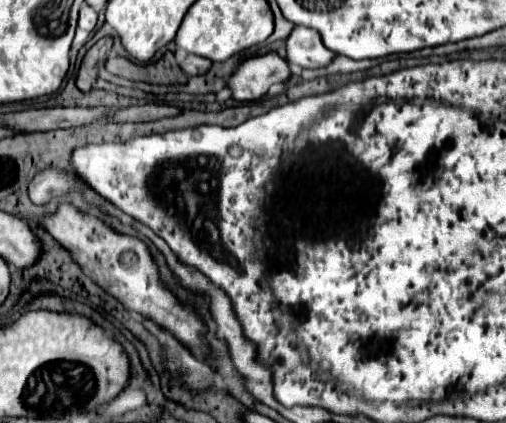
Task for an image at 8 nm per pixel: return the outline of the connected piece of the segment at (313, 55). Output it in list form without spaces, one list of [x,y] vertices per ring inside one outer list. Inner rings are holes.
[[[295,27],[291,35],[287,37],[287,55],[285,59],[289,63],[297,63],[303,69],[319,69],[333,59],[333,51],[329,51],[323,43],[321,37],[309,29],[309,27]]]

